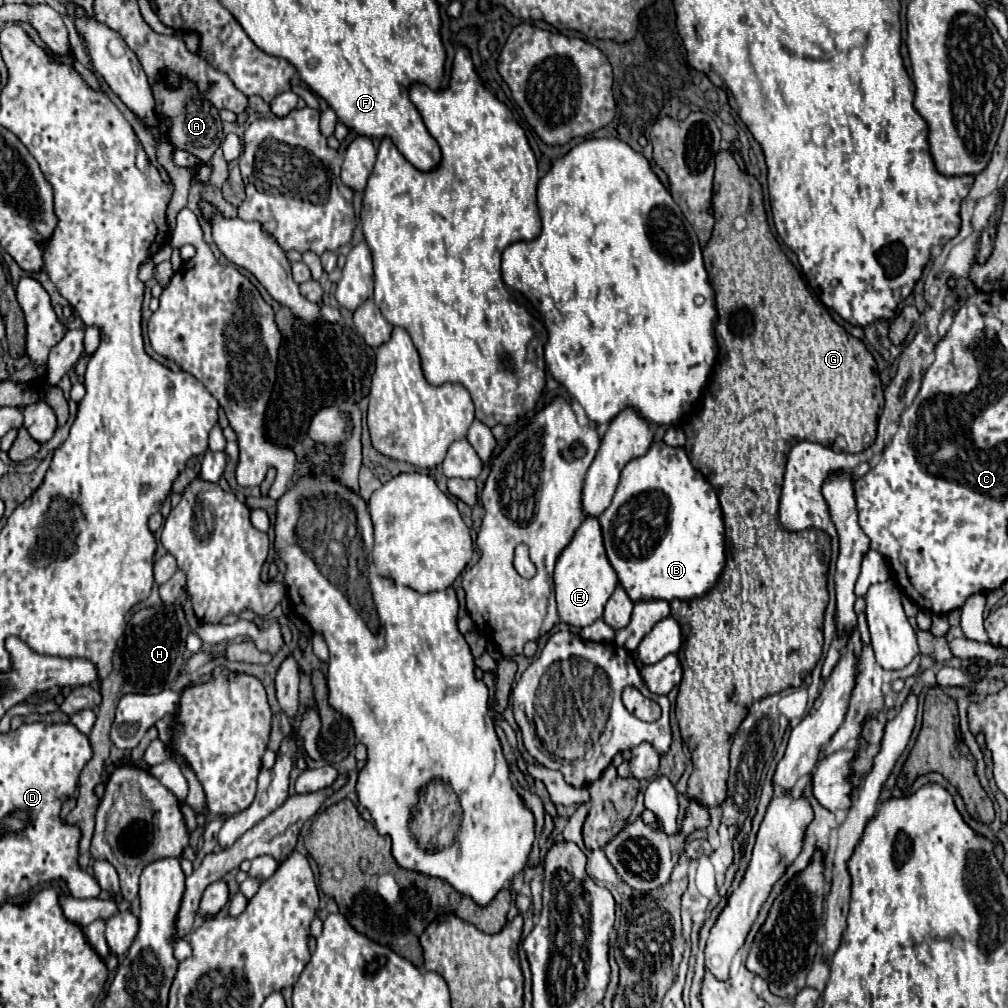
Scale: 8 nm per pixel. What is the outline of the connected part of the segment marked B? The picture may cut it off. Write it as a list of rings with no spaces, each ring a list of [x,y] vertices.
[[[658,441],[650,447],[650,451],[642,457],[632,459],[620,475],[620,485],[616,489],[616,495],[610,503],[610,507],[598,517],[600,525],[602,525],[602,537],[604,537],[604,547],[608,553],[608,559],[612,563],[612,567],[618,573],[618,581],[620,585],[626,589],[628,597],[632,601],[642,601],[642,599],[694,599],[704,595],[718,579],[720,571],[724,569],[724,521],[722,521],[722,511],[720,511],[720,501],[716,497],[716,491],[712,489],[712,485],[702,477],[702,473],[698,473],[692,465],[690,459],[686,455],[686,451],[682,447],[668,447],[664,441]]]

